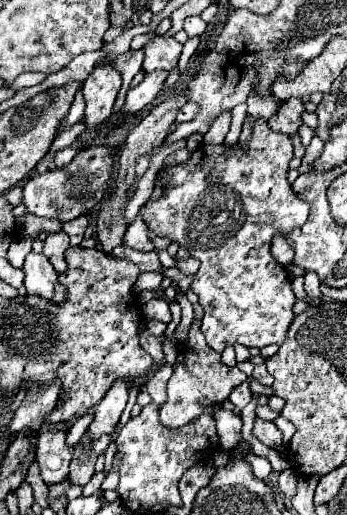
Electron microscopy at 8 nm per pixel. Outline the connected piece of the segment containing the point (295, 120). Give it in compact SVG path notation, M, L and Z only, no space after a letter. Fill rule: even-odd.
M291 98L291 100L283 102L283 106L277 110L277 114L269 120L269 126L287 136L295 136L299 132L299 126L303 124L303 120L301 120L303 112L305 112L303 100Z

